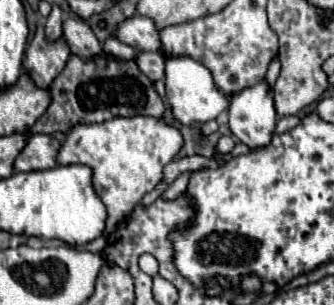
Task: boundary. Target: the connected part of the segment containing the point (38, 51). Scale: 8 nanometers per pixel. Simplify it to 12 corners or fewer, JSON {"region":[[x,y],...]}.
{"region":[[40,26],[26,52],[26,70],[48,88],[72,52],[50,42]]}

